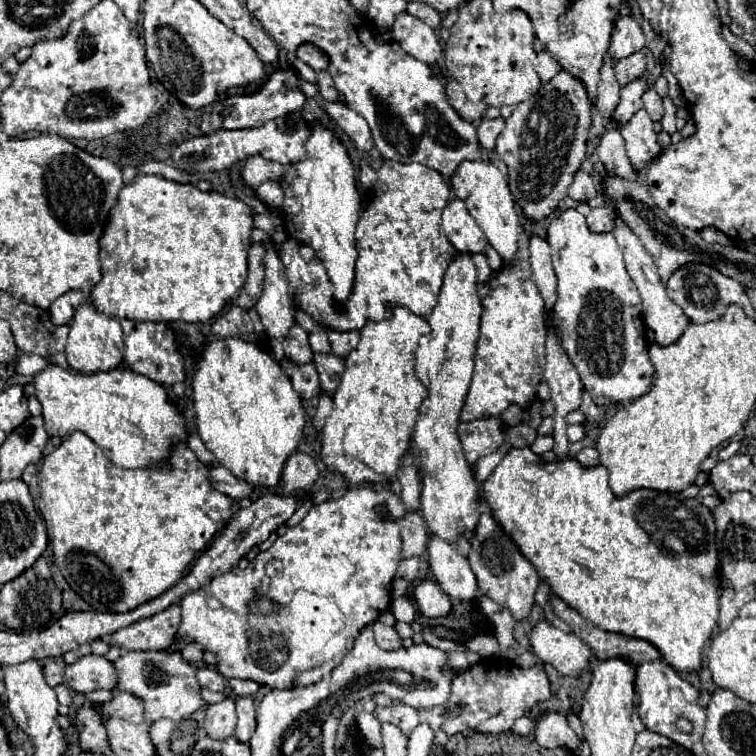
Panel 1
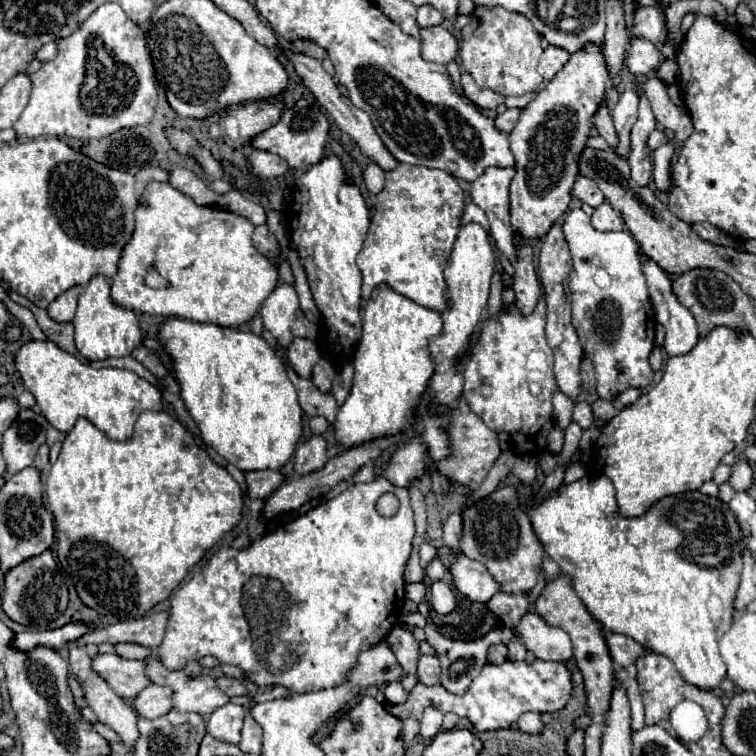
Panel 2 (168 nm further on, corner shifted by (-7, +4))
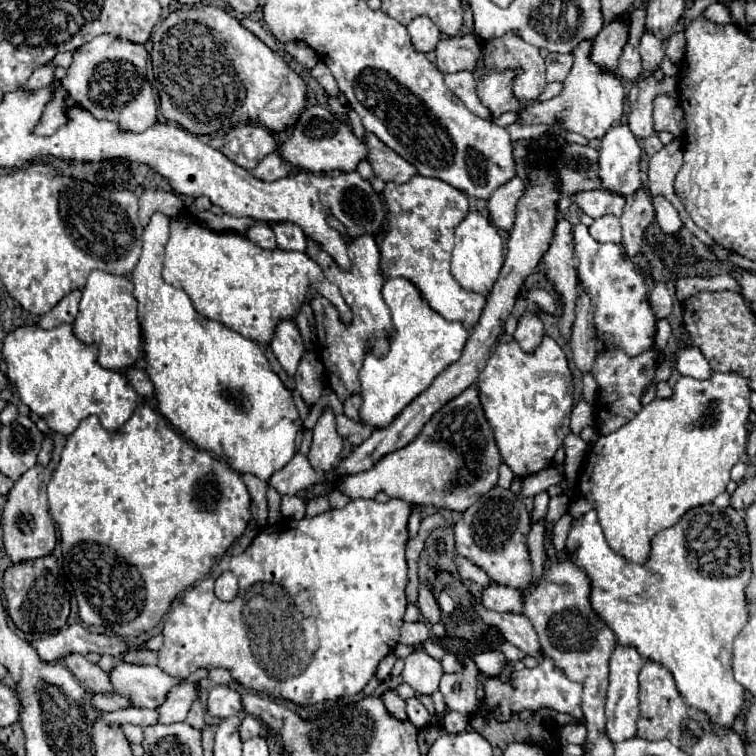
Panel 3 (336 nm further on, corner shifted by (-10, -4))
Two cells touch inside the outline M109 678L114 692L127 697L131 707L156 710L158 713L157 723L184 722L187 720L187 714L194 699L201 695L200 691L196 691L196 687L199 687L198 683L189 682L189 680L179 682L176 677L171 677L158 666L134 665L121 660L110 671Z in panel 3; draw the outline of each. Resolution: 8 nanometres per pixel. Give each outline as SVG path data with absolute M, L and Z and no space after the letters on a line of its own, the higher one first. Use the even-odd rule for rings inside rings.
M117 662L109 674L114 692L127 697L131 707L137 709L158 708L166 700L171 687L179 684L158 666L143 666Z
M189 680L179 682L175 687L171 687L166 694L166 700L156 708L157 723L171 724L187 720L190 706L194 699L201 695L200 691L196 691L196 687L199 687L198 683L189 682Z

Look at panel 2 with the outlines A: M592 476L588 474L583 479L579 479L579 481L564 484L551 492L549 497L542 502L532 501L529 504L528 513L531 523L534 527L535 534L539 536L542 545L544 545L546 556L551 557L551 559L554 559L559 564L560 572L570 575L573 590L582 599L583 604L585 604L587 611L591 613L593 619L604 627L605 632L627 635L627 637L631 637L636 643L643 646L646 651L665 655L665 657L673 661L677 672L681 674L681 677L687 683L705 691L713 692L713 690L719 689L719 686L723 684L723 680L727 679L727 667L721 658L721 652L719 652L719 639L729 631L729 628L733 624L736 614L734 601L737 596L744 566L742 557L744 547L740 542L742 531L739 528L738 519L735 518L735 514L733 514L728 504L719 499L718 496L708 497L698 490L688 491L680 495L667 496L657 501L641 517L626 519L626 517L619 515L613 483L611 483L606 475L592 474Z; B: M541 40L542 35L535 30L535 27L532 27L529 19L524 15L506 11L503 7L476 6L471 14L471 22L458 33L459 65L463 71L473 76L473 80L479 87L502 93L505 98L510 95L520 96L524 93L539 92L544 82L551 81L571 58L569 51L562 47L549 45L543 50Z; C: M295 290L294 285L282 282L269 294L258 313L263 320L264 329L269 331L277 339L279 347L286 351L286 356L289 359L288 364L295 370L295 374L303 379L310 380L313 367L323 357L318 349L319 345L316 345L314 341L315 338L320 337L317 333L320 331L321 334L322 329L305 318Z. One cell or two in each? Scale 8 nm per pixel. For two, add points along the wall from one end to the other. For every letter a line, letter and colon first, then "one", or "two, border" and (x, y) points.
A: one
B: two, border (544, 50), (539, 57), (537, 71), (545, 80)
C: two, border (313, 339), (311, 337), (298, 336), (286, 347), (286, 350)

